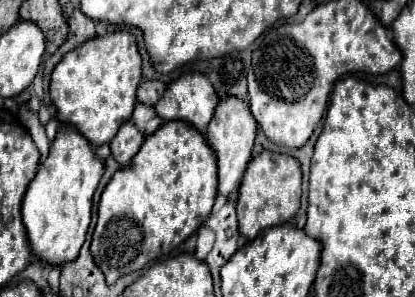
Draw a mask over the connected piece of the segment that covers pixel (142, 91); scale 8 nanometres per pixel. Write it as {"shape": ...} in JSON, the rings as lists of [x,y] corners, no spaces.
{"shape":[[[144,80],[140,86],[138,86],[138,102],[140,104],[146,104],[146,106],[154,106],[160,98],[162,98],[162,94],[164,94],[164,90],[166,90],[166,86],[162,84],[162,82],[158,82],[158,80]]]}

